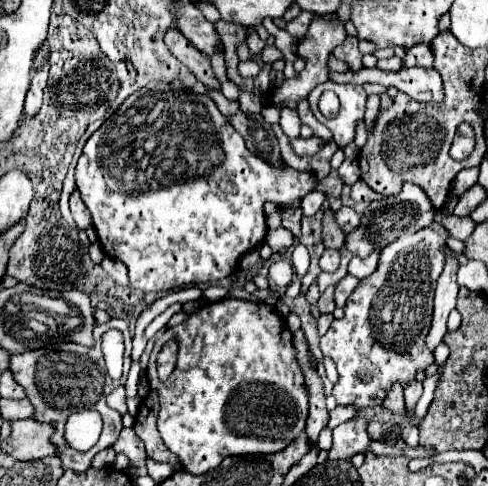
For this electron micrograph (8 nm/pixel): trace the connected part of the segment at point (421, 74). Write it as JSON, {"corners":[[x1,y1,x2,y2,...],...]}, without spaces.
{"corners":[[411,67,409,71,379,71,379,69,361,69,359,75,349,73,329,73,331,81,339,83,379,83,385,87,395,87,401,93,407,93,409,97,417,101,441,101,443,99,443,83,441,75,435,69,421,69]]}

